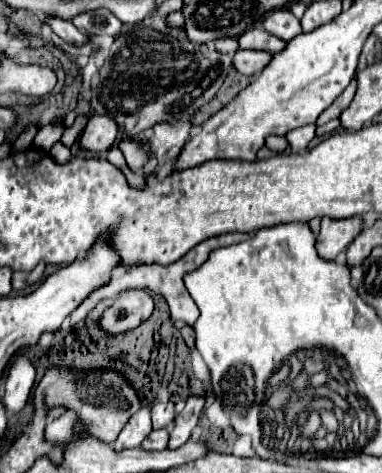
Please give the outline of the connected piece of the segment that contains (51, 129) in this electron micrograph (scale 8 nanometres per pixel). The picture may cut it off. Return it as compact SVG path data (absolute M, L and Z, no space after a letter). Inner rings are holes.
M60 122L41 127L33 140L33 144L37 148L49 152L53 144L60 140L64 130L65 127Z

